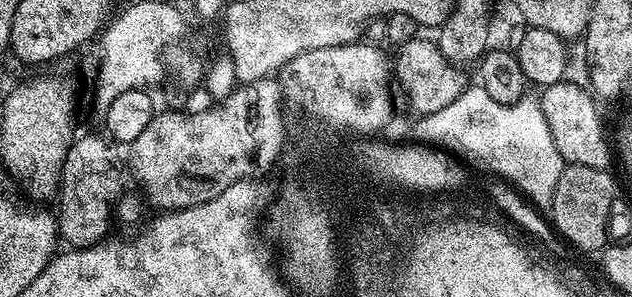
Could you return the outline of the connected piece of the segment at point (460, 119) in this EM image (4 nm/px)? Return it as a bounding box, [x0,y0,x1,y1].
[413,86,564,206]

